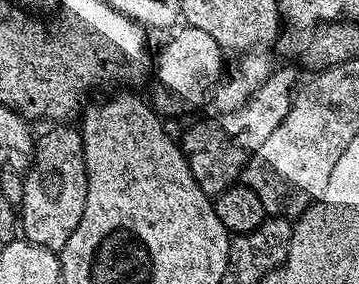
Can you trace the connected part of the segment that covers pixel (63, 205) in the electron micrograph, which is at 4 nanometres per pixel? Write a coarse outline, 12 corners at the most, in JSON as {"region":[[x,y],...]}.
{"region":[[77,126],[37,136],[20,231],[58,253],[86,200]]}

